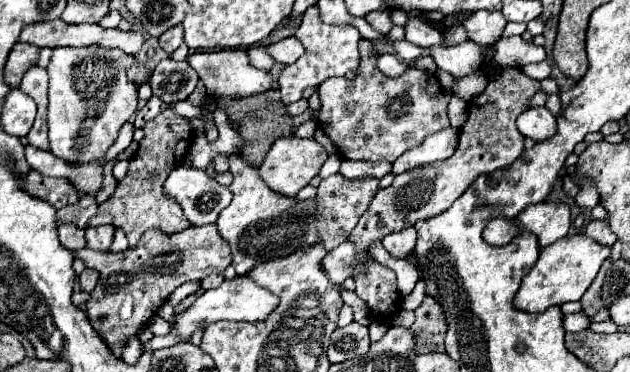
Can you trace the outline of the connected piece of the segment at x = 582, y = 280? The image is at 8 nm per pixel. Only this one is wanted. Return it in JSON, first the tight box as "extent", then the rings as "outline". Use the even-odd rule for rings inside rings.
{"extent":[514,234,610,312],"outline":[[[584,234],[572,238],[560,238],[550,246],[542,248],[536,264],[524,276],[522,286],[514,298],[514,308],[524,312],[546,312],[550,306],[562,306],[564,302],[580,300],[588,286],[594,282],[600,266],[610,256],[610,248],[594,242]]]}

